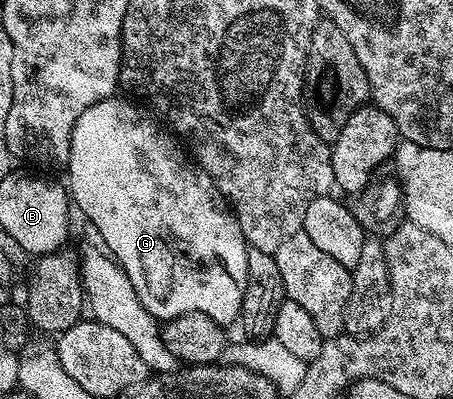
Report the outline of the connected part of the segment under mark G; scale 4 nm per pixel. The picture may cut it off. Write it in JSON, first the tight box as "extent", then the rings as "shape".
{"extent":[67,97,250,324],"shape":[[[121,97],[105,98],[99,104],[91,104],[91,108],[87,108],[87,112],[83,112],[83,116],[79,116],[79,120],[75,120],[75,128],[71,132],[71,152],[69,153],[67,167],[67,173],[69,173],[67,193],[72,205],[76,209],[78,206],[89,217],[90,224],[101,233],[102,240],[100,239],[100,241],[108,247],[112,257],[120,262],[122,268],[127,272],[143,308],[147,308],[147,312],[151,312],[154,318],[168,320],[191,312],[203,312],[207,316],[211,316],[211,320],[216,322],[222,324],[236,323],[241,317],[243,292],[247,288],[247,256],[250,251],[250,247],[247,245],[243,232],[237,223],[236,214],[233,213],[228,201],[211,180],[211,176],[207,176],[207,172],[202,166],[197,165],[196,161],[182,149],[178,139],[152,113],[149,113],[150,115],[144,114],[136,106],[136,104],[138,105],[136,101],[130,100],[128,97],[125,97],[126,99]]]}

